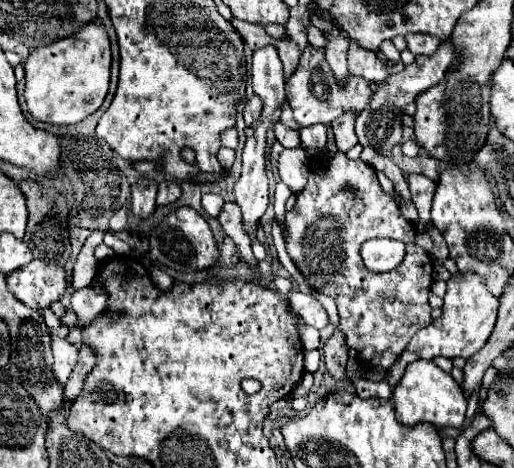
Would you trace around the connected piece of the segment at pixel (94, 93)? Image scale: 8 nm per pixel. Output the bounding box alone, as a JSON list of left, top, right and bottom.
[25,26,111,126]

